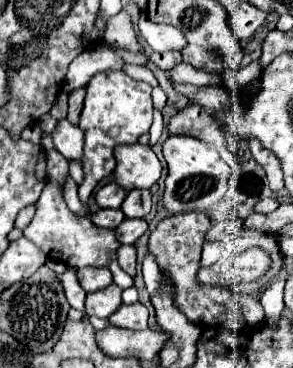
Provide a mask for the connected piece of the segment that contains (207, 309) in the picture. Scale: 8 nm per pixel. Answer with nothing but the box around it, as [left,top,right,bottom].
[148,211,248,333]

